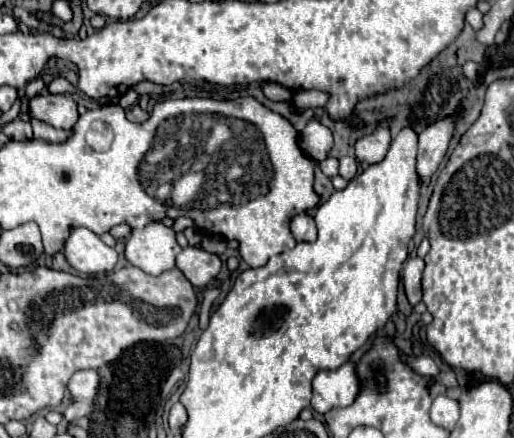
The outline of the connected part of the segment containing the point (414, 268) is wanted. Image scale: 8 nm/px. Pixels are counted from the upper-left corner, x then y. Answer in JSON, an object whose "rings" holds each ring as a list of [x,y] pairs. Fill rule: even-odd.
{"rings":[[[411,256],[405,262],[403,268],[403,286],[405,286],[405,294],[411,306],[415,306],[417,302],[421,302],[421,274],[423,274],[425,262],[419,256]]]}

